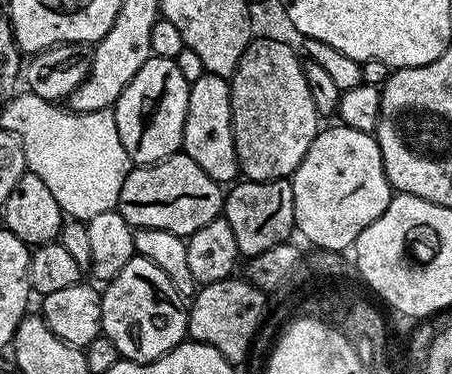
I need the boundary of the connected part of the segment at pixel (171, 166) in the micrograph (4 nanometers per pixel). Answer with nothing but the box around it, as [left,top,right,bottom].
[116,153,223,237]

